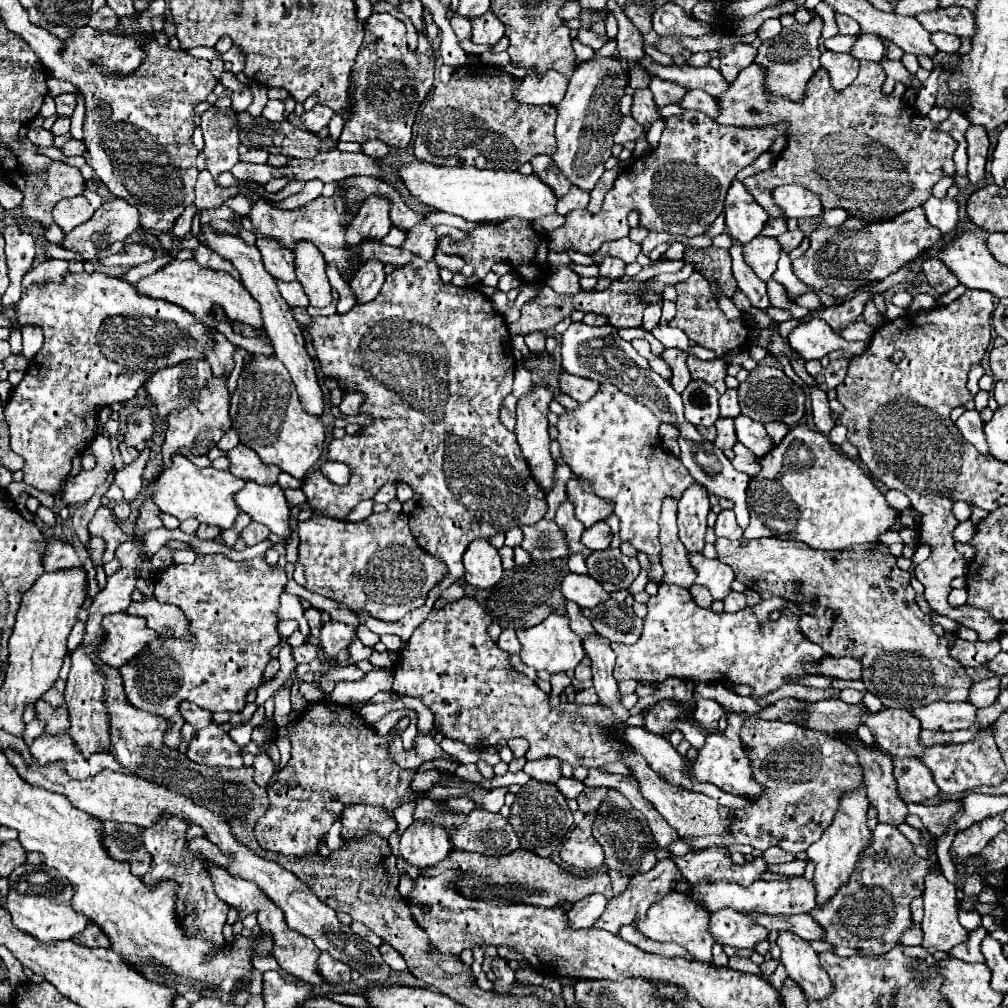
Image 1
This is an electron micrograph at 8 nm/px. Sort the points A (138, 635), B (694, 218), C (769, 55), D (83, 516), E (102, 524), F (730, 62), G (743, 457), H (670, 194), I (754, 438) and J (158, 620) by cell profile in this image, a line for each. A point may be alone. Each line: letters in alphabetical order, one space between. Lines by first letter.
A
B H
C
D
E
F
G
I
J

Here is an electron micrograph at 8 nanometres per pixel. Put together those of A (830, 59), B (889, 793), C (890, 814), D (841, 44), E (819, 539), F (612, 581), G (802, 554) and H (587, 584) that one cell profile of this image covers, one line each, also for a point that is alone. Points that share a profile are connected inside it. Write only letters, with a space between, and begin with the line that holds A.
A
B C
D
E
F
G
H

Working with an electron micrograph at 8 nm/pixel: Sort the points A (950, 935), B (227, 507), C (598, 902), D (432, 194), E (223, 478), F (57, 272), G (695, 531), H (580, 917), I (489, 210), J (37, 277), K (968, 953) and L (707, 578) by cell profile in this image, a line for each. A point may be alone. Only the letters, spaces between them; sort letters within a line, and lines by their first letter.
A
B E
C H
D I
F J
G
K
L

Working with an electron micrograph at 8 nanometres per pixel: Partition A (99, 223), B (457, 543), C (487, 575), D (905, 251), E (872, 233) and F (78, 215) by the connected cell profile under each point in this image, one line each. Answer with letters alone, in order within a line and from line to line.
A
B
C
D E
F

